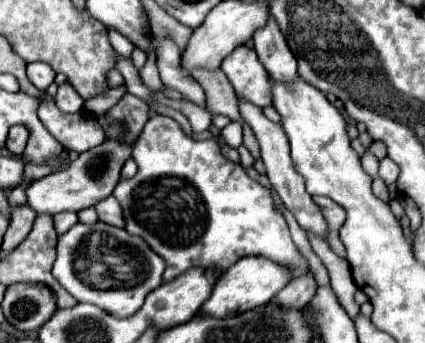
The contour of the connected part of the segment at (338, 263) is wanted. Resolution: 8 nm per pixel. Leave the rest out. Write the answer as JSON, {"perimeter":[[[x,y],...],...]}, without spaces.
{"perimeter":[[[307,233],[307,239],[313,247],[313,251],[319,255],[319,259],[323,261],[323,265],[327,267],[329,271],[329,277],[331,277],[331,287],[333,291],[337,293],[337,299],[339,303],[343,305],[343,309],[349,313],[349,317],[357,317],[359,313],[359,305],[353,301],[353,293],[357,291],[353,279],[351,279],[351,271],[349,271],[349,263],[341,257],[337,257],[329,245],[319,237],[319,235],[313,235],[313,233]]]}

